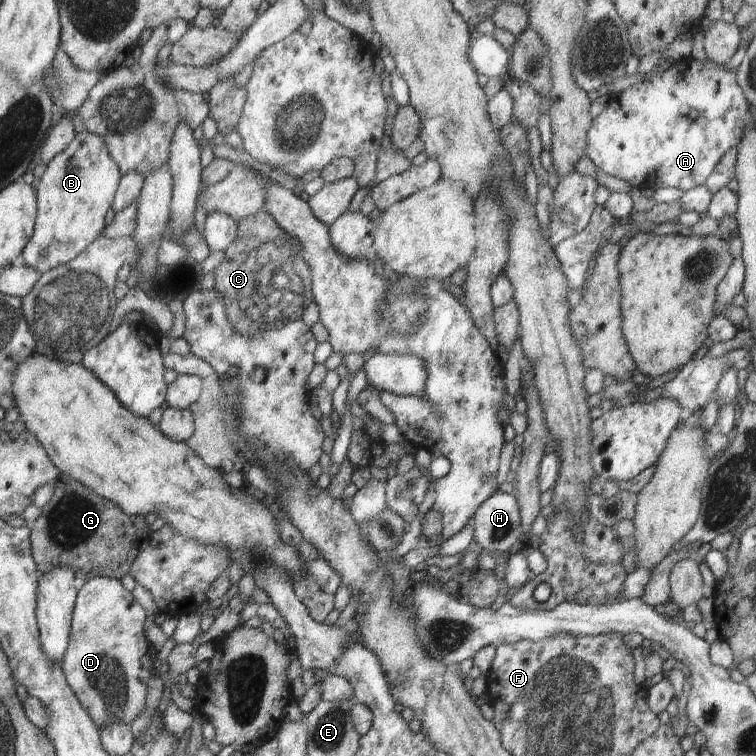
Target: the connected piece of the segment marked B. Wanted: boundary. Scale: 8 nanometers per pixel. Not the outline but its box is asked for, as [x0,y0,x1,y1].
[19,133,122,274]

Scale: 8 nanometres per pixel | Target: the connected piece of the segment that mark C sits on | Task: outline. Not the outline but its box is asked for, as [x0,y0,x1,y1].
[213,210,313,334]

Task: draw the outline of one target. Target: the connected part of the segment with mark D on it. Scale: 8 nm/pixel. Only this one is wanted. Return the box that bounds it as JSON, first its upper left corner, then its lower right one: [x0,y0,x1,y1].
[61,577,156,730]

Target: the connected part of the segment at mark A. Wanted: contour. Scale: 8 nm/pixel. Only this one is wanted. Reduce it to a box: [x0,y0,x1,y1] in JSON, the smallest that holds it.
[585,57,753,193]

